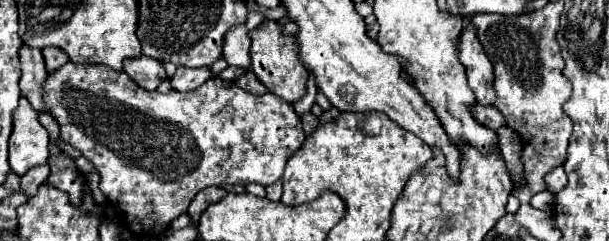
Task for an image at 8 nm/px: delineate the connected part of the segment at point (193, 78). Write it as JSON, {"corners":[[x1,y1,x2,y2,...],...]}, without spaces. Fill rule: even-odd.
{"corners":[[179,67,177,73,173,75,171,85,177,91,193,91,199,85,203,85,209,77,211,77,211,67,207,67,207,69,187,69,187,67]]}

